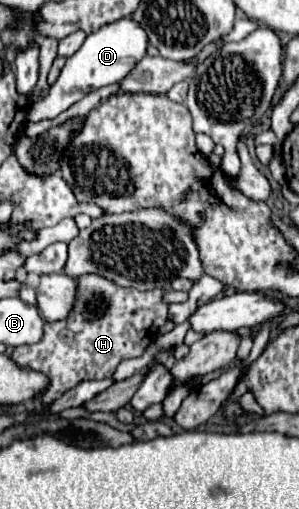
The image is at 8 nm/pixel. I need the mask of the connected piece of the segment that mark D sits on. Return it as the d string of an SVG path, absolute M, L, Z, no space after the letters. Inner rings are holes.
M120 19L118 23L100 27L96 33L86 37L82 47L72 57L68 57L60 77L50 87L48 95L32 105L28 113L28 121L54 119L58 113L68 109L72 103L82 99L86 93L100 89L104 85L110 85L110 83L118 83L146 55L146 47L148 47L146 33L132 19Z

